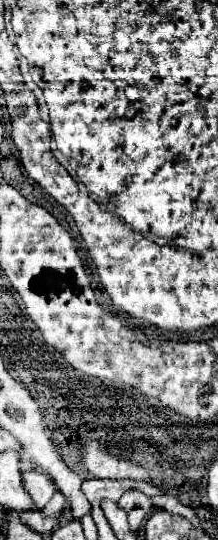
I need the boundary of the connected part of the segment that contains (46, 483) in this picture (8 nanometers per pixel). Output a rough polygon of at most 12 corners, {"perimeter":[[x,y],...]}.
{"perimeter":[[25,471],[33,509],[41,511],[57,491],[53,479]]}

